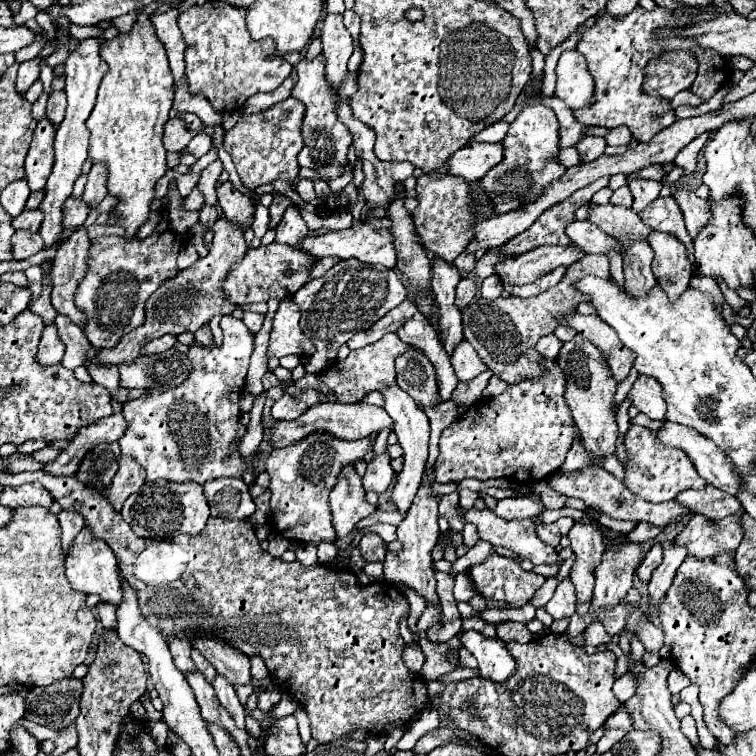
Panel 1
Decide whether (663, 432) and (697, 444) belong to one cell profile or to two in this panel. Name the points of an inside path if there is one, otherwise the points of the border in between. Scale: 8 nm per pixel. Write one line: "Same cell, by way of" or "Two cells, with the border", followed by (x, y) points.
Same cell, by way of (680, 438)

